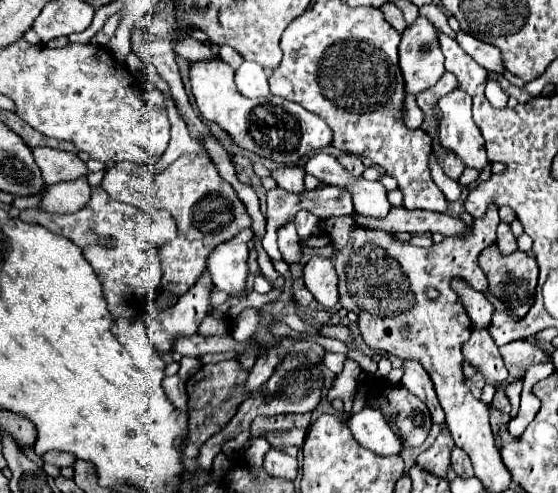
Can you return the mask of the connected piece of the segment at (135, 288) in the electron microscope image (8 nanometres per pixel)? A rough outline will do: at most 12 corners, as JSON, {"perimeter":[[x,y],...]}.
{"perimeter":[[91,187],[75,213],[23,209],[81,247],[113,319],[156,309],[157,251],[177,237],[143,213]]}

